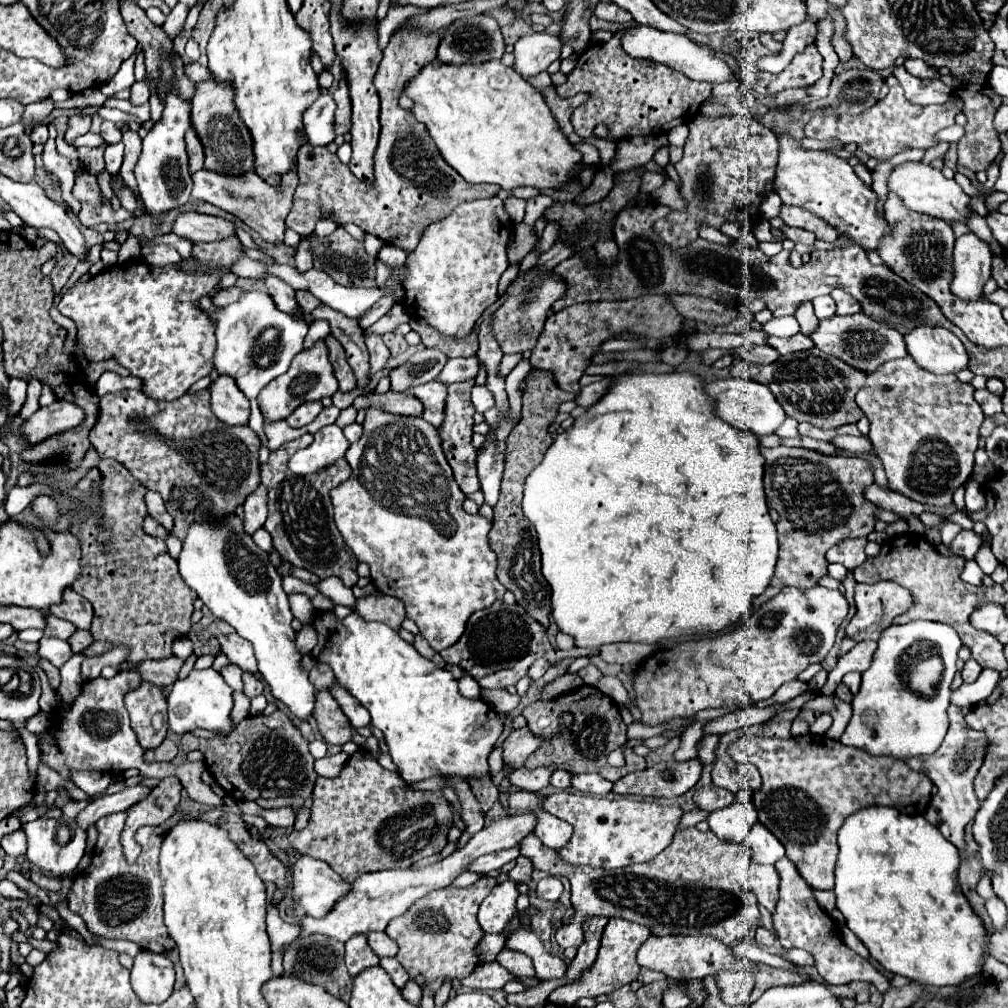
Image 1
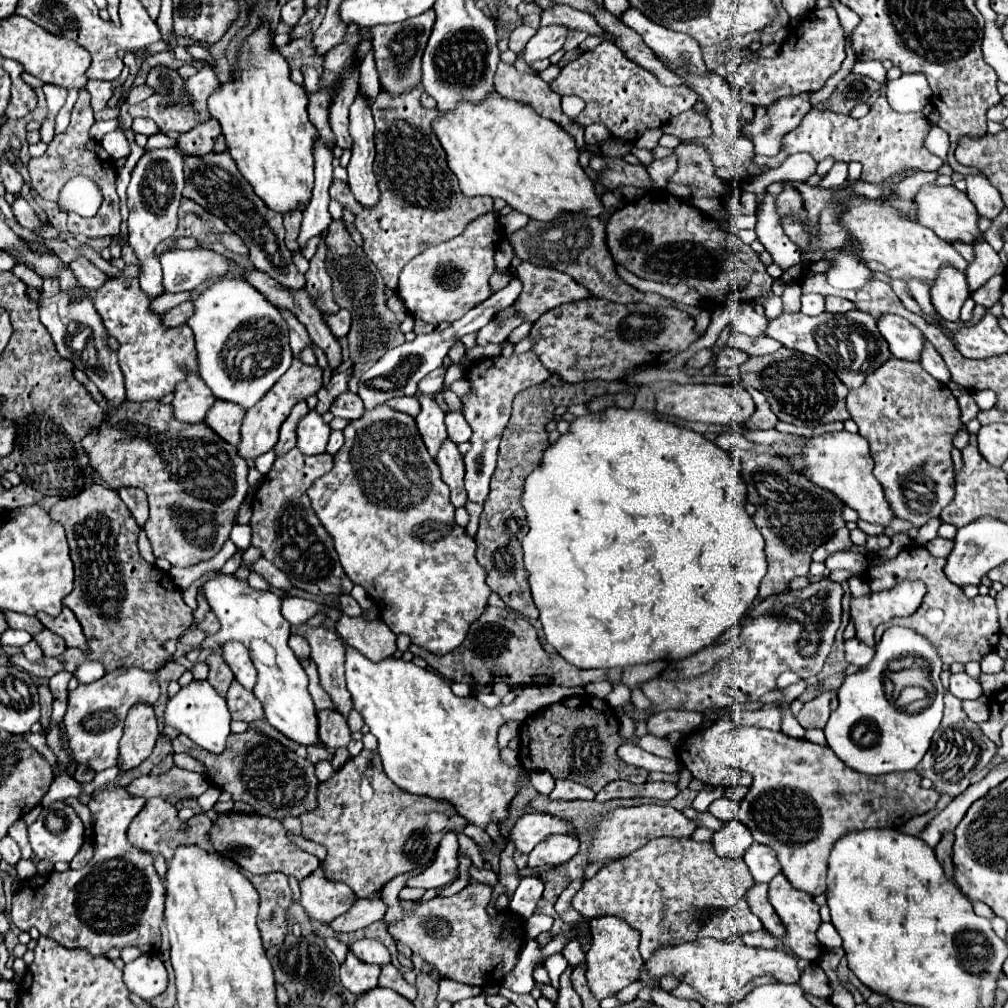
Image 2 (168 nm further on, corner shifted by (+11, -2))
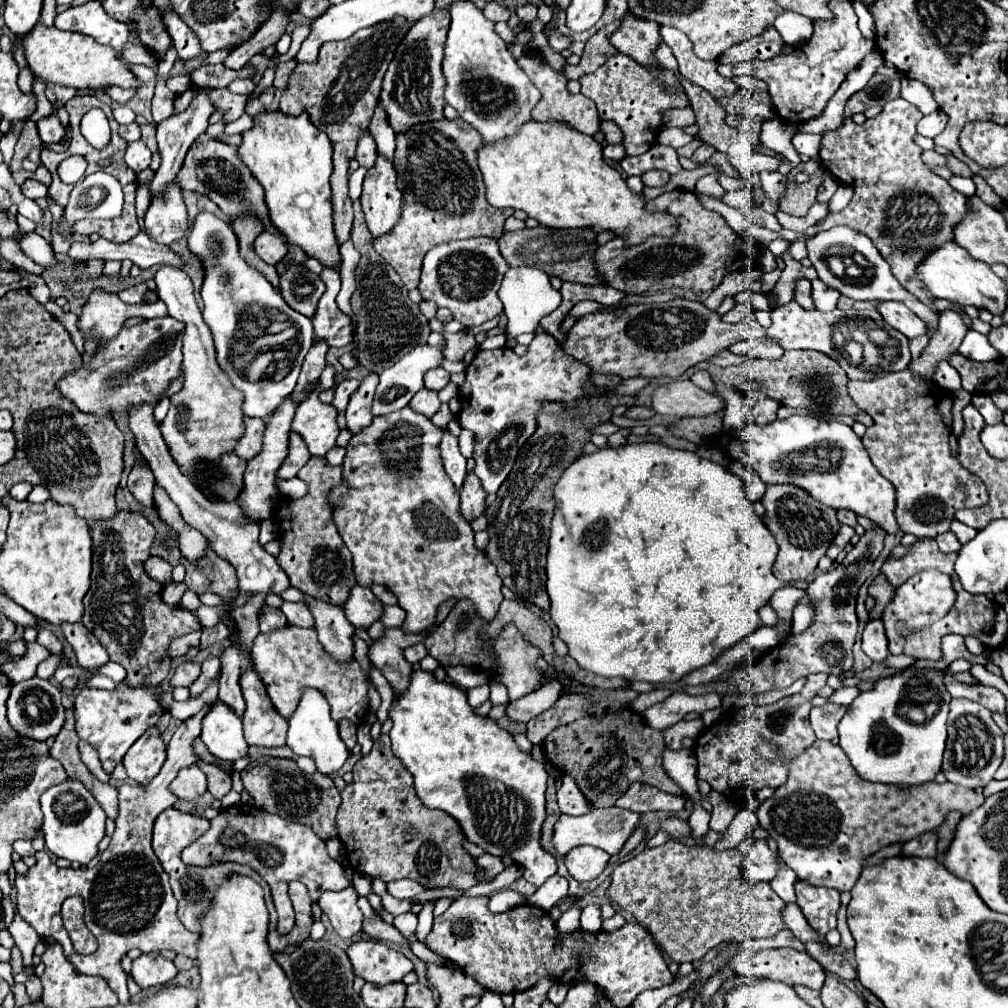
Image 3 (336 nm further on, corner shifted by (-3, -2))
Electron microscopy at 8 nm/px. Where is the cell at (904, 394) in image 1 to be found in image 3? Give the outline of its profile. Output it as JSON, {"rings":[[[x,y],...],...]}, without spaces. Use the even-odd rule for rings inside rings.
{"rings":[[[910,370],[890,372],[876,380],[858,380],[848,382],[850,398],[872,416],[874,424],[862,436],[862,444],[866,446],[870,460],[878,468],[878,472],[890,480],[896,488],[896,520],[904,534],[914,534],[916,538],[936,538],[942,532],[950,530],[950,522],[954,520],[954,512],[960,508],[978,508],[988,502],[986,486],[970,474],[954,456],[948,444],[952,432],[952,398],[946,390],[940,390],[932,382],[922,382],[914,378]]]}

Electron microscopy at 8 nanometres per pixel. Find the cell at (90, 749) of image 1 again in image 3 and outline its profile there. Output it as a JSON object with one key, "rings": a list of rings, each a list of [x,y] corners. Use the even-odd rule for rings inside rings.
{"rings":[[[124,682],[116,686],[116,690],[96,690],[84,688],[74,700],[74,714],[76,714],[76,732],[82,740],[92,744],[98,750],[102,768],[108,776],[118,762],[122,762],[128,748],[150,728],[158,722],[164,714],[160,708],[160,690],[158,688],[130,688]]]}

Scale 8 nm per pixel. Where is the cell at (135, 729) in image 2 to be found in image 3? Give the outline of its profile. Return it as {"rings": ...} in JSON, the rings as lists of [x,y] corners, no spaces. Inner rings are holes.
{"rings":[[[158,728],[146,730],[126,752],[124,768],[128,778],[138,782],[140,786],[148,786],[150,780],[160,772],[166,758],[166,744],[160,738]]]}

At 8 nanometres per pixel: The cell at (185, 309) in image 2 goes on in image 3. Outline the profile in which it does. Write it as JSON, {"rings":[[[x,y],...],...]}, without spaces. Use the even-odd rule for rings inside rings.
{"rings":[[[166,316],[144,320],[136,326],[122,328],[120,334],[96,348],[88,366],[72,370],[58,380],[58,392],[68,398],[78,410],[98,418],[128,414],[130,406],[150,404],[162,400],[162,390],[182,372],[182,322]]]}

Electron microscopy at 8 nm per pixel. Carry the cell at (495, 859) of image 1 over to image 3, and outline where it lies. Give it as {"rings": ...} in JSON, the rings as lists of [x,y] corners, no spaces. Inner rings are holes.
{"rings":[[[394,880],[394,882],[388,882],[386,884],[386,890],[394,898],[400,898],[402,900],[402,898],[412,898],[412,896],[424,892],[424,886],[420,886],[414,880]]]}

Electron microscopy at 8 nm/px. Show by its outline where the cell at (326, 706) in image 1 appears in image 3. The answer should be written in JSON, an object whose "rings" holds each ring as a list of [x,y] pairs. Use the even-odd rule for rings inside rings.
{"rings":[[[340,720],[338,726],[340,726],[340,736],[342,736],[344,744],[348,746],[350,754],[352,754],[354,746],[356,746],[356,726],[352,722],[348,722],[348,720]]]}

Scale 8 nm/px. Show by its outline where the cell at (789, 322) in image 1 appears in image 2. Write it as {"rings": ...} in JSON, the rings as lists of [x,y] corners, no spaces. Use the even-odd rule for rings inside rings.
{"rings":[[[750,302],[746,304],[738,304],[732,312],[732,326],[738,332],[744,332],[748,336],[762,336],[764,330],[768,328],[768,318],[766,316],[758,316],[752,308]]]}

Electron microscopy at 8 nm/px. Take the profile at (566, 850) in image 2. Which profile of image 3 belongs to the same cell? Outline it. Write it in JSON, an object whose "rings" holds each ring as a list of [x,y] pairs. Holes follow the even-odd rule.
{"rings":[[[578,846],[570,850],[570,854],[566,854],[564,862],[574,880],[588,882],[598,878],[606,870],[608,860],[610,854],[606,854],[604,850],[598,850],[594,846]]]}

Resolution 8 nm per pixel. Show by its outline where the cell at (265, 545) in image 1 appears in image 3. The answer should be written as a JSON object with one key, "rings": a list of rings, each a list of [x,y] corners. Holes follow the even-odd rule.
{"rings":[[[186,590],[178,606],[180,606],[180,608],[184,608],[184,610],[196,610],[196,608],[198,608],[198,606],[202,606],[202,604],[200,604],[200,600],[198,600],[198,594],[196,594],[196,592]]]}

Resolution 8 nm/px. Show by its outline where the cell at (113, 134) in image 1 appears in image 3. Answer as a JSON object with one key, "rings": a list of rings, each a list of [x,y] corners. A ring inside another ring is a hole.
{"rings":[[[140,140],[140,142],[130,142],[128,150],[126,150],[126,164],[138,174],[142,170],[146,170],[150,166],[150,158],[152,158],[152,152],[146,148],[146,144]]]}

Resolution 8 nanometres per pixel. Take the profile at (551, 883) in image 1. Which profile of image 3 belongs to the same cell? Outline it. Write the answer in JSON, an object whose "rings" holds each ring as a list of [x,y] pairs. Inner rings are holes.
{"rings":[[[416,670],[408,690],[394,700],[390,710],[394,726],[390,730],[392,750],[402,760],[406,770],[414,776],[414,788],[418,798],[426,808],[438,808],[450,814],[462,828],[466,840],[480,846],[486,854],[504,858],[510,856],[516,864],[524,866],[524,878],[542,886],[548,876],[554,876],[558,870],[558,860],[554,854],[546,852],[540,844],[542,824],[546,820],[546,778],[548,772],[544,764],[530,758],[522,752],[510,732],[496,726],[494,720],[476,716],[468,706],[466,694],[448,682],[438,682],[434,674]]]}

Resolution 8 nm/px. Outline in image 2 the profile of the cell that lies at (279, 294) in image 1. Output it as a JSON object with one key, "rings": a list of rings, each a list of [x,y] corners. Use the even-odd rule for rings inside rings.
{"rings":[[[280,308],[280,312],[284,314],[284,320],[288,322],[288,332],[290,332],[290,348],[292,348],[292,352],[294,352],[294,356],[298,356],[298,352],[300,352],[304,346],[308,346],[312,340],[310,340],[310,336],[308,336],[306,328],[298,322],[298,318],[296,318],[290,310]]]}

